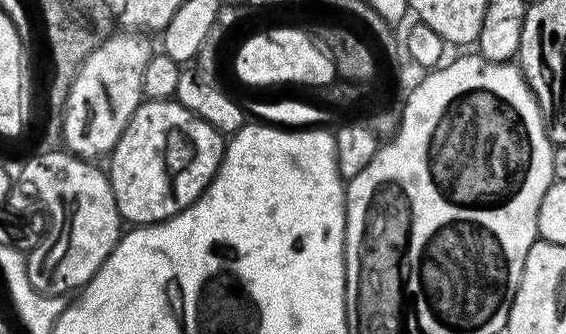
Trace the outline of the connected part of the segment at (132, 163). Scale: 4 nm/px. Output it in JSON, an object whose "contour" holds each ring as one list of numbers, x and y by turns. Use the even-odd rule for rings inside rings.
{"contour":[[144,100,109,154,109,176,120,218,142,227,185,211,209,187,223,162,224,148,218,131,193,111,185,111,179,101]]}

